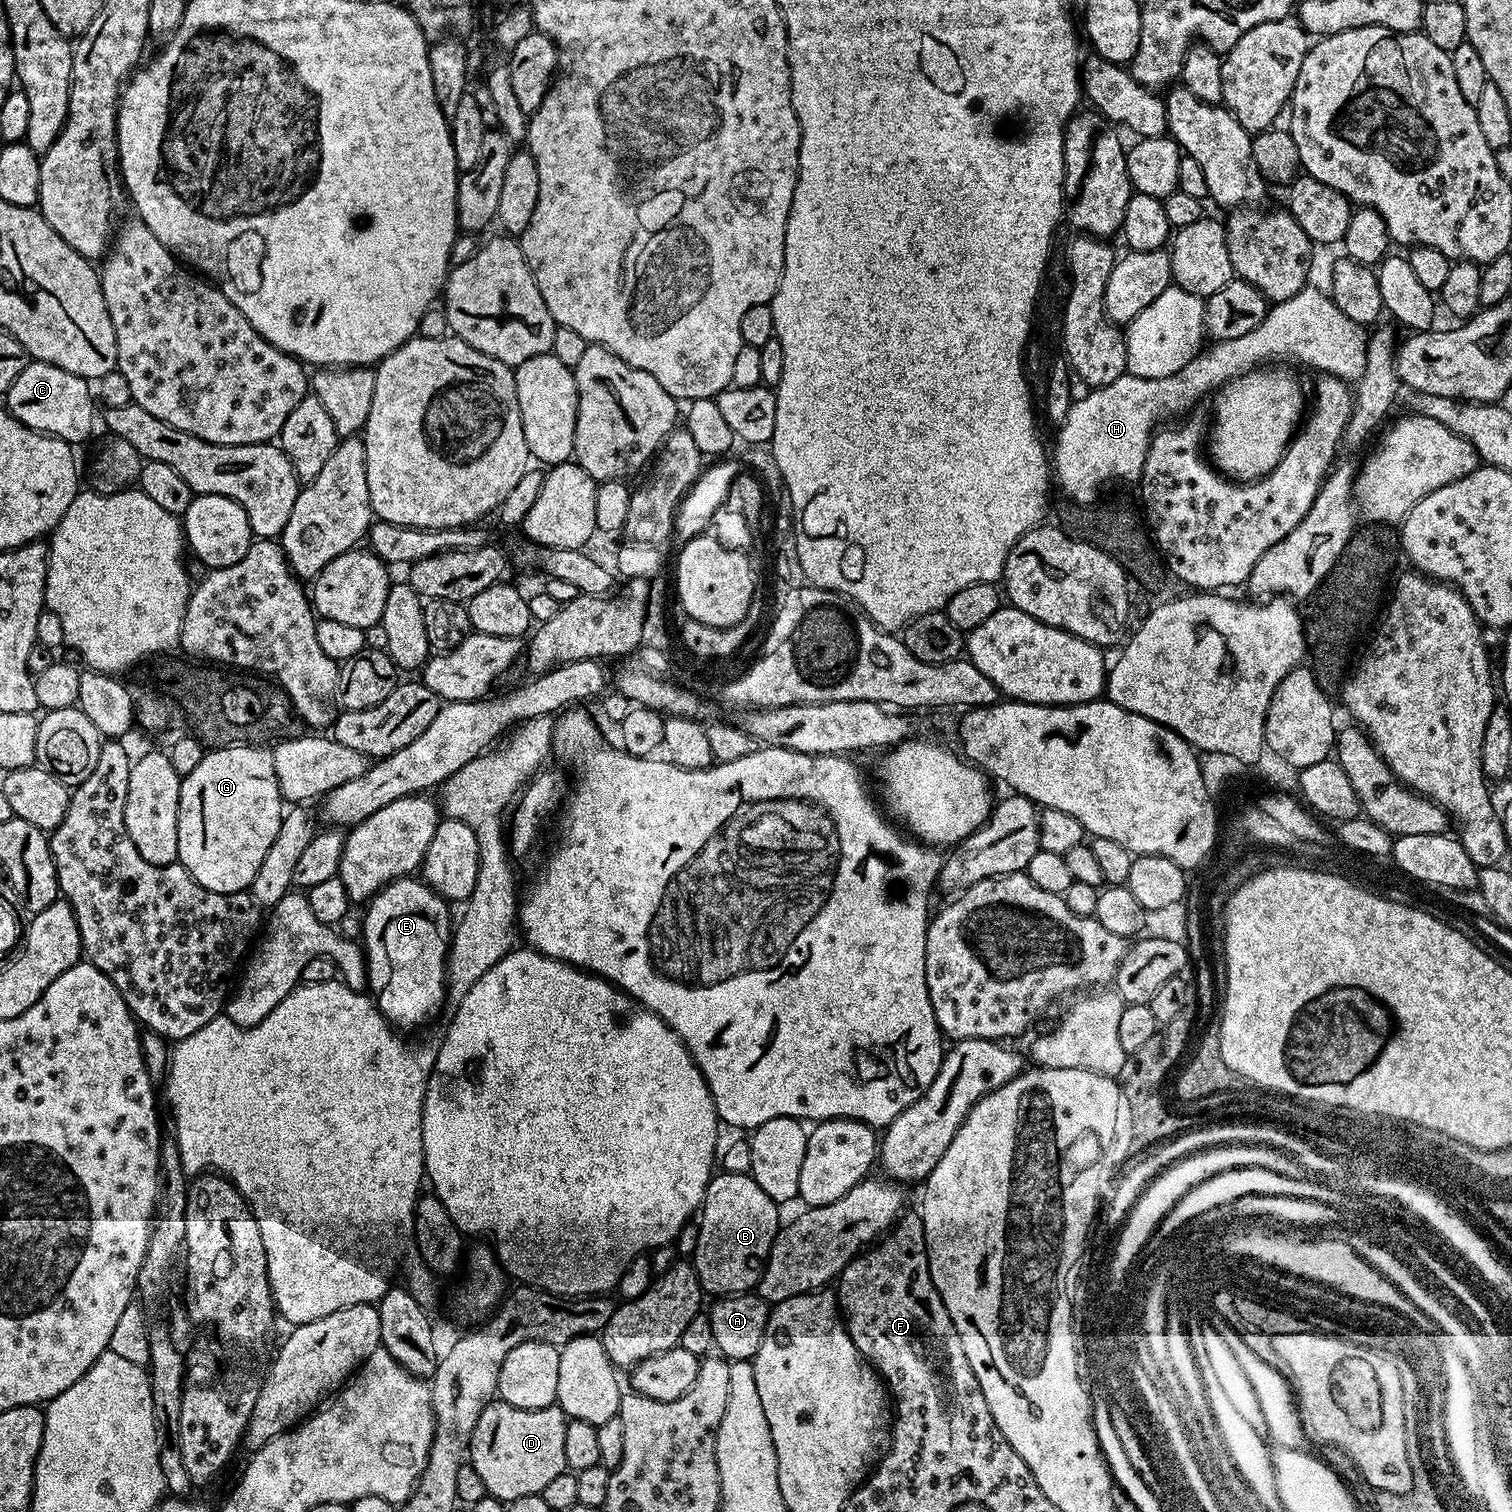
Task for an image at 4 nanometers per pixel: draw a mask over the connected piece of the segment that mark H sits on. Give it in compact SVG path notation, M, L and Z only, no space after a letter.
M1305 286L1294 294L1294 298L1272 304L1266 318L1262 318L1254 330L1239 338L1217 340L1201 348L1178 374L1170 374L1167 378L1138 378L1125 374L1106 386L1093 388L1081 402L1072 403L1067 418L1059 427L1060 434L1052 453L1054 480L1064 498L1073 503L1090 504L1097 499L1096 491L1111 480L1139 481L1157 429L1192 410L1187 408L1194 407L1207 392L1215 393L1243 372L1292 359L1308 368L1317 368L1317 373L1326 376L1360 381L1366 370L1368 350L1369 333L1365 325L1350 322L1325 289L1323 292L1312 287Z

